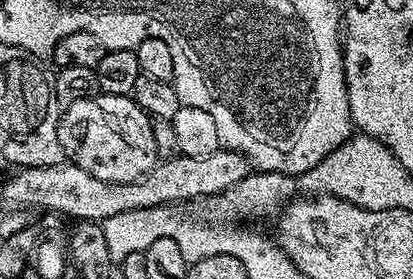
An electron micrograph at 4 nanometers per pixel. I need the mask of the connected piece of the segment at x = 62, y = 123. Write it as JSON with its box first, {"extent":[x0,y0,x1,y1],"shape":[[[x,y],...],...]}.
{"extent":[57,93,160,184],"shape":[[[98,93],[94,98],[77,100],[77,104],[69,104],[57,118],[57,145],[63,149],[66,161],[71,166],[85,168],[89,176],[97,176],[97,180],[129,184],[145,177],[160,161],[157,140],[154,139],[153,119],[135,103],[134,97],[122,94]]]}

